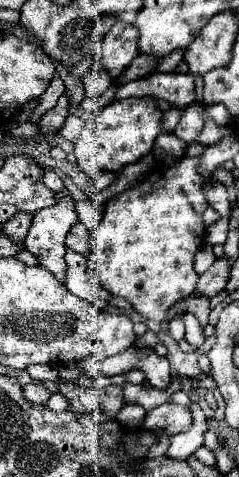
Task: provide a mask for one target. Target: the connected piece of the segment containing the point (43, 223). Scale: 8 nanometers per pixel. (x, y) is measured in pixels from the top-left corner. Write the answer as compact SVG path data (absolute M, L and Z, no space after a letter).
M70 196L58 200L56 206L44 208L34 214L32 226L26 234L24 246L38 260L42 268L52 272L60 284L64 284L66 276L66 244L64 238L72 224L78 222L74 200Z

